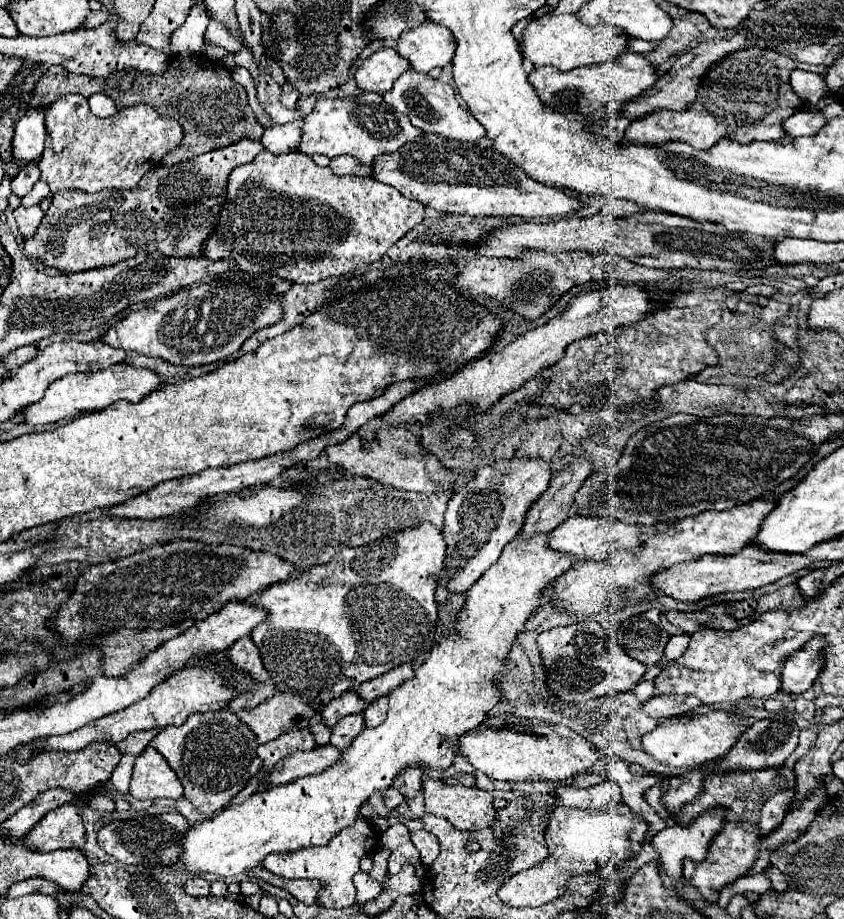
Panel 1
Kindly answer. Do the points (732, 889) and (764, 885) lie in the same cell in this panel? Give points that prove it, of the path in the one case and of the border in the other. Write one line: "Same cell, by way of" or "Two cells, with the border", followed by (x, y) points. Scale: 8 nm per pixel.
Same cell, by way of (748, 883)

